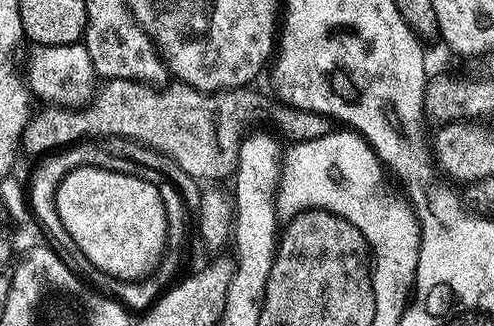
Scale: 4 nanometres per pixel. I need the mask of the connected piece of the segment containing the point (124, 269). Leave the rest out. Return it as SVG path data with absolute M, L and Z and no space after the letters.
M96 167L76 168L58 185L57 209L67 233L70 233L82 253L102 273L115 279L144 278L154 270L166 250L168 222L159 186L138 176Z

